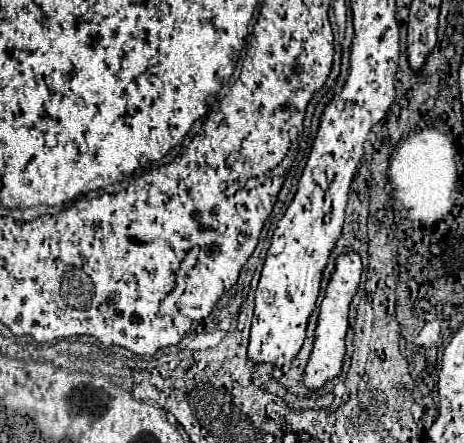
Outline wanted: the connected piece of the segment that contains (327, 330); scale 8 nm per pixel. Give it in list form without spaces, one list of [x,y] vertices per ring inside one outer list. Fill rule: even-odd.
[[[341,253],[335,259],[335,271],[327,283],[325,289],[325,299],[319,307],[319,321],[317,321],[317,329],[315,329],[315,341],[313,341],[313,351],[309,355],[305,373],[303,373],[303,385],[309,391],[319,391],[327,381],[331,381],[333,377],[337,377],[343,369],[343,359],[347,353],[345,347],[345,335],[349,329],[349,303],[353,299],[353,295],[359,289],[359,281],[361,281],[361,257],[359,253]]]

